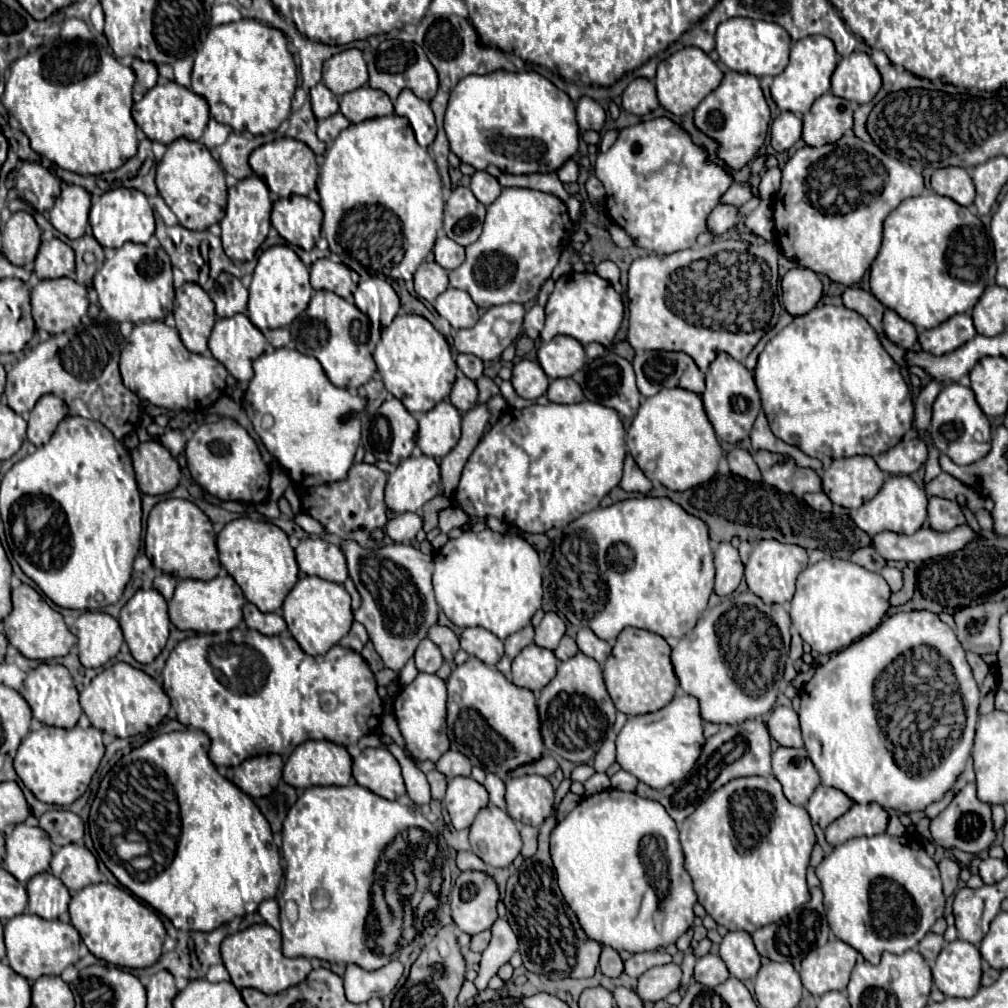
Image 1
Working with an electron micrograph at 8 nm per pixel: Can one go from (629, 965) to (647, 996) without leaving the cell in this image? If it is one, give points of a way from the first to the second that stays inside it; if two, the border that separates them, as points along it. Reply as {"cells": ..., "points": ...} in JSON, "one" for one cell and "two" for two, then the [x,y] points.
{"cells":"two","points":[[636,980],[640,976],[642,976],[644,972],[647,972],[650,968],[673,962]]}

